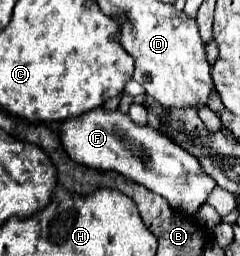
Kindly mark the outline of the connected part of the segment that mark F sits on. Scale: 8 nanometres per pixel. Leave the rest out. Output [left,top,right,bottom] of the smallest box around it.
[58,108,216,216]

